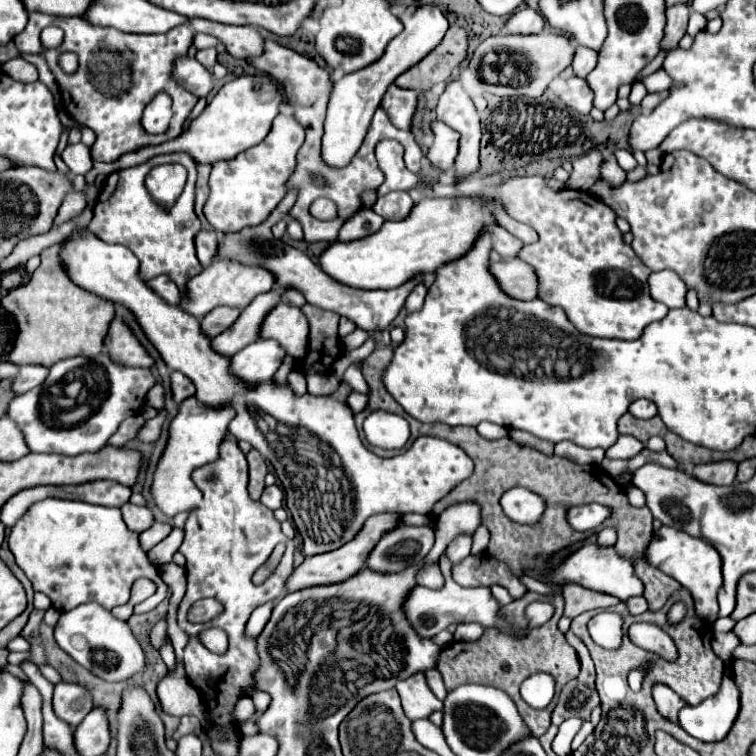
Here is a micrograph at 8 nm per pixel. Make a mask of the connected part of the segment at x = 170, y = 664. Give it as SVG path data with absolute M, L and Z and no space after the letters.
M167 641L163 647L161 647L161 657L163 657L163 661L165 661L165 665L167 665L167 669L169 671L175 671L175 667L177 667L177 659L175 659L175 653L173 653L173 645L171 645L171 641Z

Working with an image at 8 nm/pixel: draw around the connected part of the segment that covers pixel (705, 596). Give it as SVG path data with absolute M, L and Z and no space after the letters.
M661 525L653 533L643 555L645 555L647 563L651 563L653 567L671 575L673 579L677 579L683 587L687 587L695 595L697 615L701 615L701 619L705 619L707 623L717 621L717 617L719 617L717 615L719 613L717 591L723 585L723 577L721 577L721 555L717 553L717 549L713 545L709 545L703 539L691 537L685 531L679 531L675 527Z

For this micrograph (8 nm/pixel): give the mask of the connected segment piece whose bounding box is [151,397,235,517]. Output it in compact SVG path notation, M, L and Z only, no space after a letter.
M195 397L185 399L181 403L179 413L169 427L169 441L167 441L165 453L157 465L157 471L153 477L153 487L151 487L157 507L167 517L175 517L181 511L191 511L201 503L201 491L191 481L191 471L195 467L201 467L219 457L219 443L225 437L227 425L233 417L235 417L235 411L231 407L211 409L203 403L199 403Z

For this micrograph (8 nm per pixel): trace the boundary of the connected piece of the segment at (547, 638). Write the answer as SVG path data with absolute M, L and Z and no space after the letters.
M527 593L525 597L521 597L519 601L513 601L509 605L503 607L503 611L507 611L507 615L511 615L511 619L515 619L515 623L519 623L519 627L527 627L527 619L525 619L525 607L533 601L549 601L553 607L555 607L555 613L553 617L541 625L541 627L535 627L535 629L529 629L527 633L527 639L515 639L511 635L503 635L501 631L485 631L481 639L473 641L473 643L453 643L449 647L443 649L441 657L439 657L439 663L437 663L437 669L441 671L443 675L443 681L445 681L445 687L451 691L459 685L465 685L465 683L481 683L481 685L491 685L491 687L497 687L501 691L505 691L517 705L519 709L519 715L523 717L523 721L527 723L529 731L535 735L535 737L541 737L549 725L551 725L551 711L557 703L557 699L553 699L545 709L533 709L529 707L521 695L519 695L519 687L521 683L533 675L533 673L549 673L555 677L555 695L561 691L561 687L577 675L577 663L579 659L577 653L565 639L565 635L557 629L557 621L561 619L563 615L563 599L561 599L561 593L553 595L553 597L543 597L543 595L537 595L537 593Z

